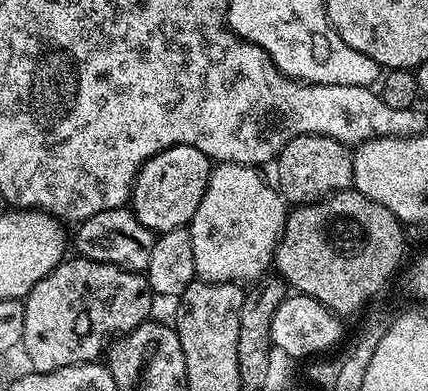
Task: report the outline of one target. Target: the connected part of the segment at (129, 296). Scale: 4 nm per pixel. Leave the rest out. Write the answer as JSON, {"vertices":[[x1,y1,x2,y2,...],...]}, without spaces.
{"vertices":[[64,258,52,272,45,274,22,301,23,339,21,352,27,355,30,367,36,372,55,372,64,364,95,362,104,355,112,338,134,330,150,317,153,293,142,272,130,272,105,262,82,258]]}

